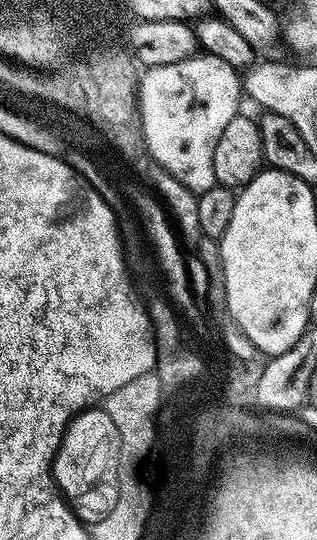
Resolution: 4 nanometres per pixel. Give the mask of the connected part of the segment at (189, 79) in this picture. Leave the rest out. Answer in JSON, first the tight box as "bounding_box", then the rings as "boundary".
{"bounding_box":[137,53,242,196],"boundary":[[[198,53],[171,65],[151,67],[144,73],[146,75],[139,79],[137,101],[145,150],[154,146],[154,150],[148,153],[152,161],[167,169],[176,181],[182,182],[196,196],[202,195],[207,189],[218,186],[215,177],[215,145],[219,145],[223,129],[227,129],[227,124],[242,110],[242,76],[238,68],[208,53]]]}

